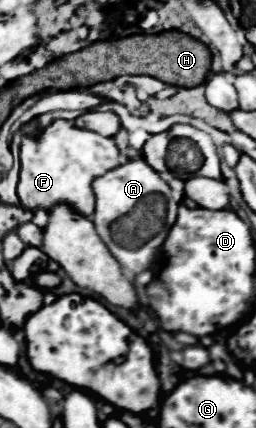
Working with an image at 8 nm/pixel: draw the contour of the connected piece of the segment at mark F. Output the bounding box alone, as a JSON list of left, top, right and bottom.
[17,121,119,215]

